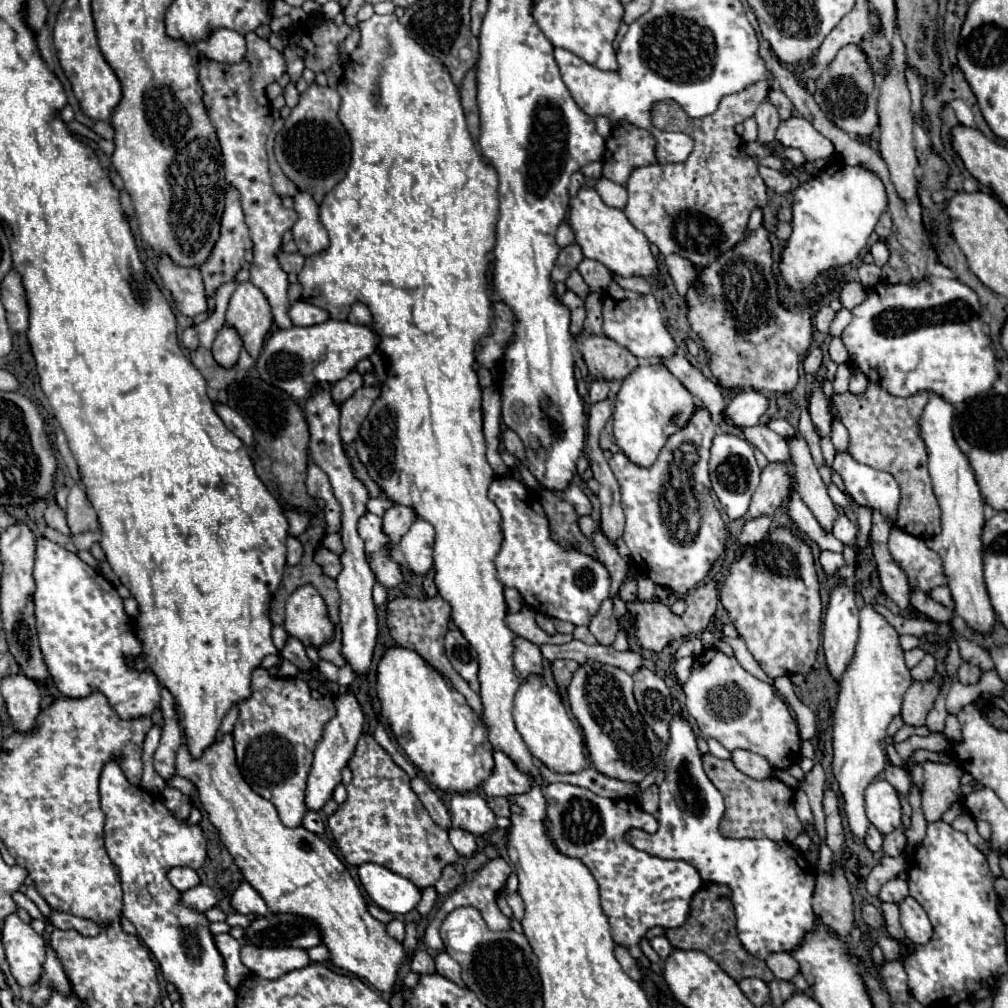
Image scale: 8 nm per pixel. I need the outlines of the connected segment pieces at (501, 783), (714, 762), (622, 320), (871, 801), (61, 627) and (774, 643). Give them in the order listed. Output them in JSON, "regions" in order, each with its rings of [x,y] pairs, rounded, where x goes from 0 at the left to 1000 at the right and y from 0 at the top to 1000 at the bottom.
{"regions":[[[[498,744],[490,746],[490,766],[480,776],[478,784],[482,790],[510,790],[520,788],[530,780],[530,772],[518,766]]],[[[706,748],[696,750],[698,764],[706,778],[714,784],[720,796],[720,808],[714,815],[714,825],[722,831],[764,831],[769,835],[786,835],[796,823],[796,815],[788,804],[788,786],[770,772],[746,774],[738,770],[726,754],[714,754]]],[[[609,280],[603,284],[599,296],[599,331],[613,341],[621,343],[631,355],[655,355],[661,357],[671,351],[673,343],[665,329],[661,327],[659,319],[653,315],[653,300],[647,292],[635,294],[631,290],[615,288]]],[[[871,772],[859,782],[859,808],[875,827],[895,821],[893,788],[881,778],[881,774]]],[[[38,534],[36,562],[34,562],[34,599],[36,599],[36,623],[40,633],[40,645],[48,667],[58,685],[67,692],[83,692],[93,687],[101,687],[111,702],[121,712],[149,710],[159,700],[159,677],[149,665],[133,665],[131,655],[141,651],[141,639],[135,633],[135,623],[129,611],[125,611],[121,593],[115,583],[91,562],[81,558],[73,548],[62,544],[48,534]]],[[[784,524],[764,526],[756,540],[738,542],[736,552],[726,558],[724,571],[714,585],[714,595],[718,591],[718,603],[728,617],[730,625],[736,629],[744,649],[756,661],[756,665],[764,671],[780,669],[802,669],[810,657],[810,647],[814,640],[815,597],[812,581],[812,569],[808,562],[806,544],[792,532],[784,528]]]]}

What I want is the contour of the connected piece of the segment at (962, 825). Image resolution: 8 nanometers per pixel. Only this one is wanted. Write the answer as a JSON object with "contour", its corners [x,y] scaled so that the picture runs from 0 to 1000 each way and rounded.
{"contour":[[[962,808],[950,810],[950,812],[944,815],[944,821],[948,821],[950,825],[956,825],[956,827],[960,829],[960,833],[962,833],[968,841],[972,841],[974,845],[978,845],[978,837],[976,837],[974,829],[972,829],[970,823],[968,823],[968,813],[966,813]]]}

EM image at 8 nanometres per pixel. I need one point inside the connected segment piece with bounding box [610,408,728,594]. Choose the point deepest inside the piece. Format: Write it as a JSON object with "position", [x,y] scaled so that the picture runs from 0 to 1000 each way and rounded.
{"position":[669,528]}

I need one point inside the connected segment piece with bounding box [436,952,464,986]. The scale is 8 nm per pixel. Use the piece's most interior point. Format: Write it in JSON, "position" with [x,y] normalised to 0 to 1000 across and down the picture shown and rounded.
{"position":[441,958]}

